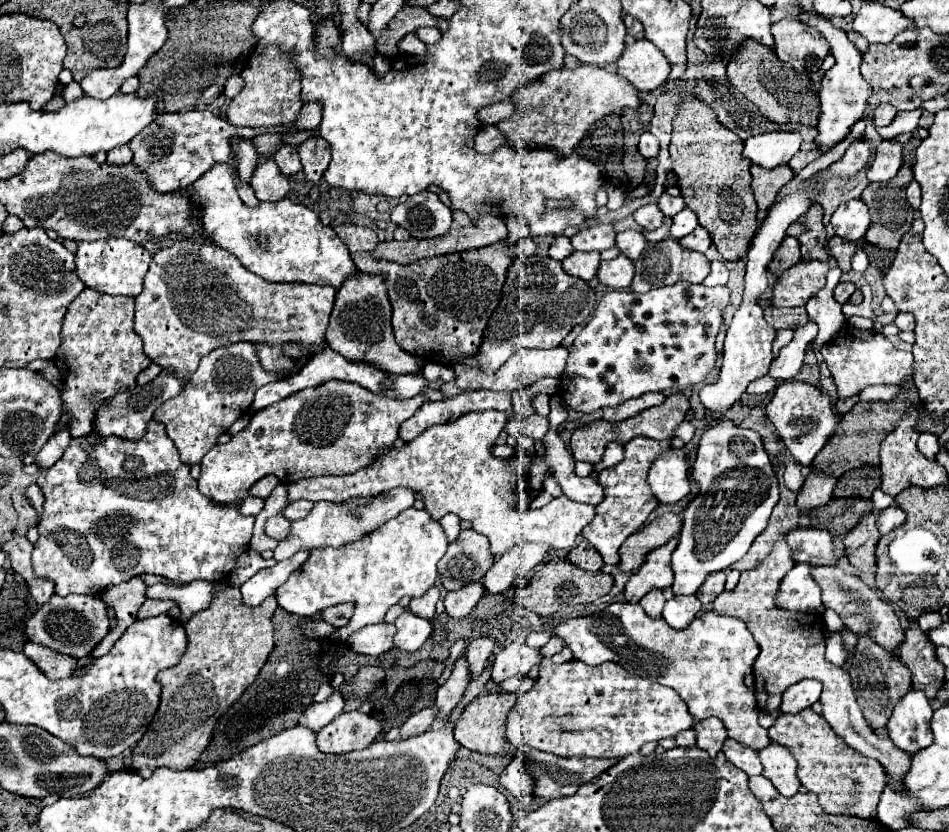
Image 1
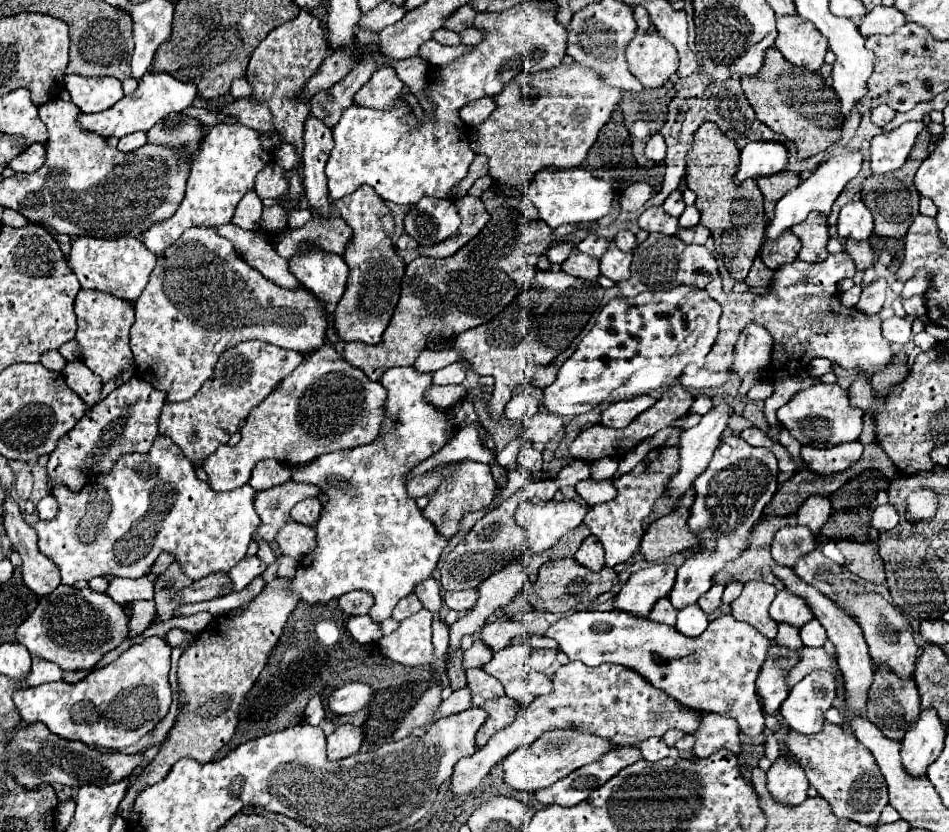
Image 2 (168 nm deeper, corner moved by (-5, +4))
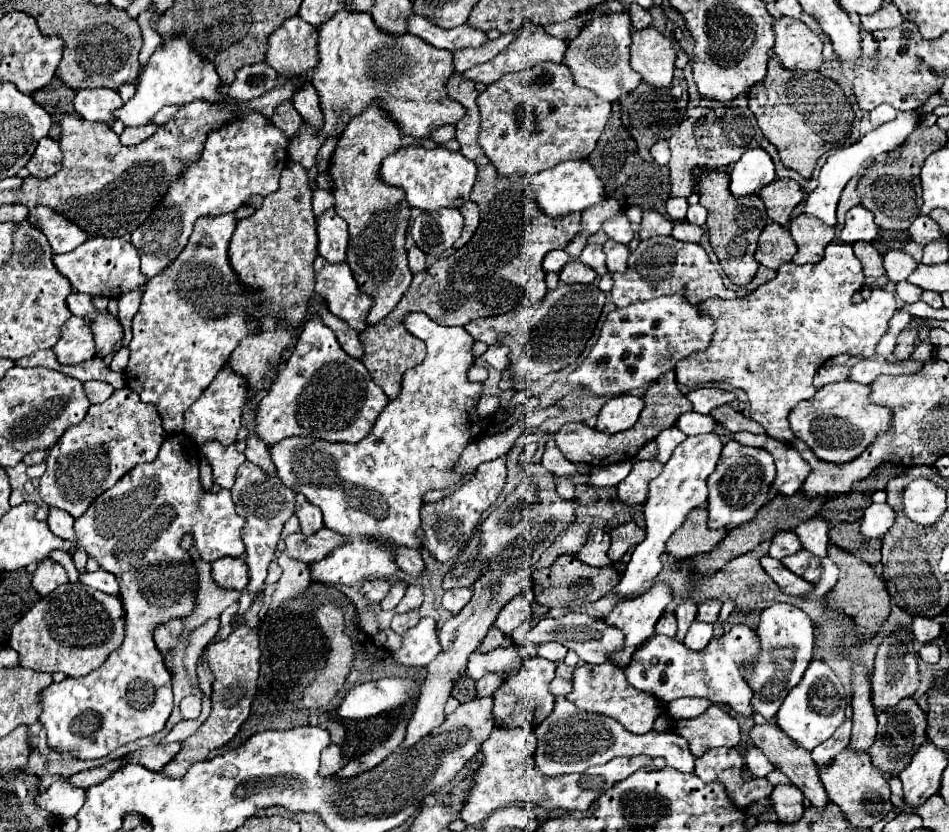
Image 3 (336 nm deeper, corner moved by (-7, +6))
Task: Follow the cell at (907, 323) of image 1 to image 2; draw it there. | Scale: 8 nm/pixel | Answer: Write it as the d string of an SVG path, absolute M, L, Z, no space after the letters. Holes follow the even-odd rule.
M912 296L912 298L902 298L902 306L910 318L920 318L926 314L926 302L924 296Z

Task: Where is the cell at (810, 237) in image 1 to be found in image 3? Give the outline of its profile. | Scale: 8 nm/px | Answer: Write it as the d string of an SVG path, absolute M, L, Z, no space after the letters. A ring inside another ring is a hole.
M800 214L790 220L790 234L798 246L792 262L796 264L816 264L824 256L824 248L834 240L834 228L826 226L820 218L810 214Z

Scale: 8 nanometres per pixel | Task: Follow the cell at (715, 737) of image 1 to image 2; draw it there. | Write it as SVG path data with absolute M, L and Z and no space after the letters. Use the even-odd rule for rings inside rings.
M704 714L700 726L694 732L694 754L698 758L708 758L714 752L728 750L732 754L742 754L738 722L718 714Z

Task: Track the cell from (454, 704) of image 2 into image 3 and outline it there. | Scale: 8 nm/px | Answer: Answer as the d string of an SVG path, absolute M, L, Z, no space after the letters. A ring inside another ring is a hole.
M486 674L484 678L480 678L476 682L476 698L486 698L492 696L494 690L504 682L504 676L496 676L496 674Z

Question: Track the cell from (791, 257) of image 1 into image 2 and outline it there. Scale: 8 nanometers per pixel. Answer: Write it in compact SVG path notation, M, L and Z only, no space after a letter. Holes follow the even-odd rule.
M786 230L778 240L764 240L760 248L760 258L768 268L778 270L782 264L794 262L798 258L798 252L800 240L790 230Z

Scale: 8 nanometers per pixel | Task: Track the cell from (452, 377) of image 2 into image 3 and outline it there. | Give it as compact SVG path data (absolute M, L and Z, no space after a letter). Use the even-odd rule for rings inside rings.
M490 346L488 352L482 354L482 360L488 362L492 368L504 372L506 366L508 366L508 348L506 346Z

